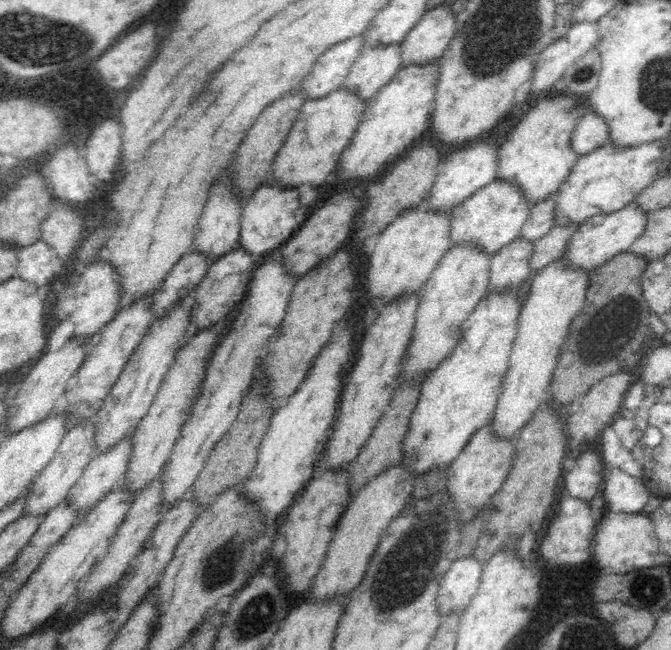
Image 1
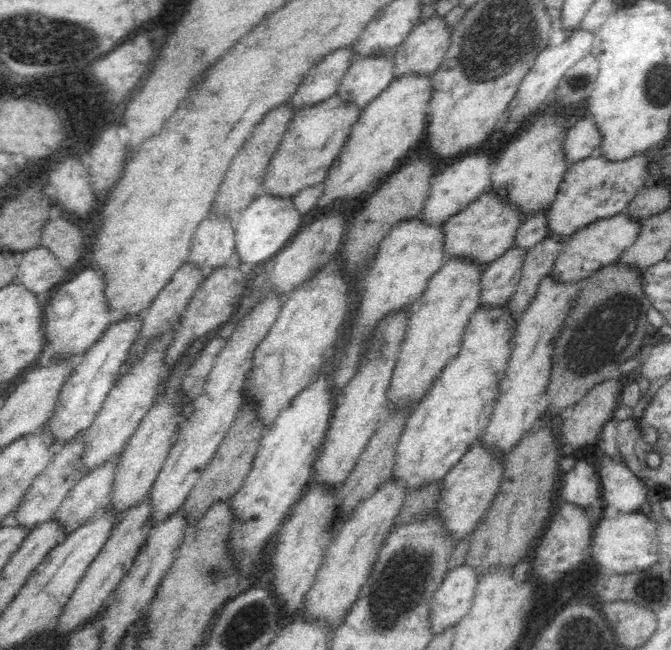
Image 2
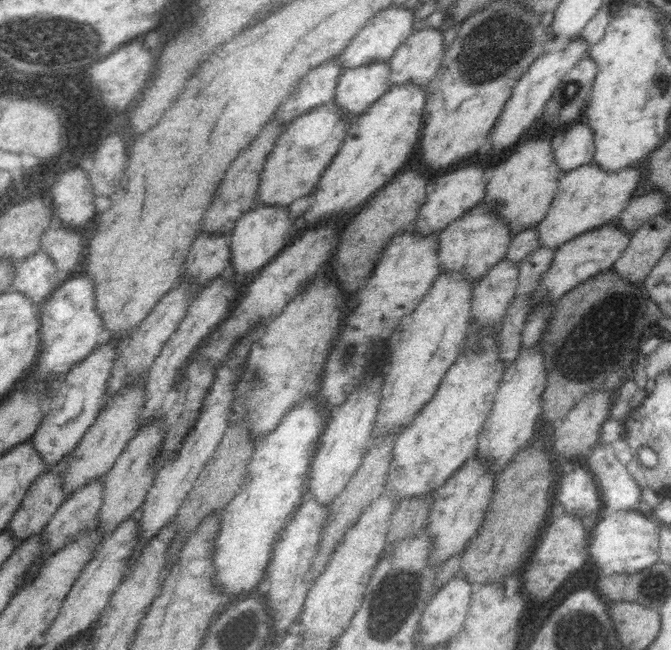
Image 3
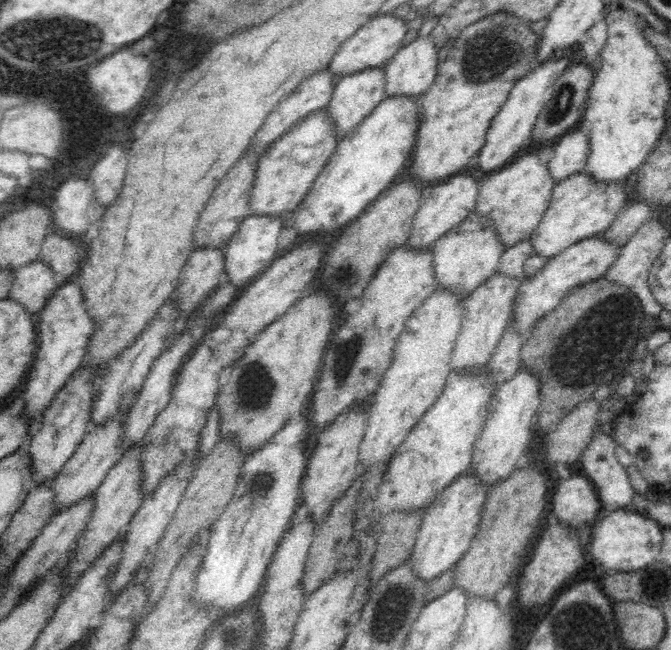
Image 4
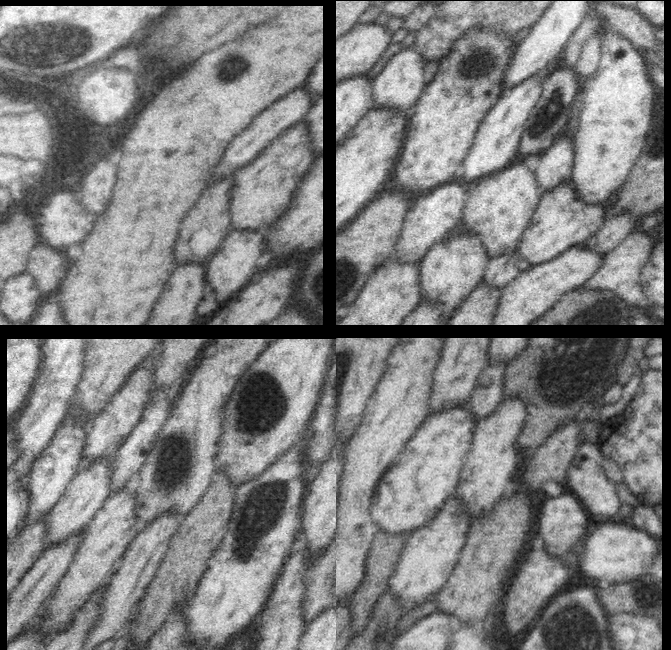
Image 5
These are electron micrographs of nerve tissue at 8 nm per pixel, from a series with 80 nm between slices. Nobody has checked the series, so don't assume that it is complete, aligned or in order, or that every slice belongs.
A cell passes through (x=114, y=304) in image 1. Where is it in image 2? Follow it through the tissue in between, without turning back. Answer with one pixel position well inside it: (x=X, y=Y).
(x=77, y=316)

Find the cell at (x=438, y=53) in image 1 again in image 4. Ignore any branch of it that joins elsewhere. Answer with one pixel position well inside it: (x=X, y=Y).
(x=410, y=73)

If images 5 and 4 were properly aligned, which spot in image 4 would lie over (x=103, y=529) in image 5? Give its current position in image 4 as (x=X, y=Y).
(x=97, y=515)

